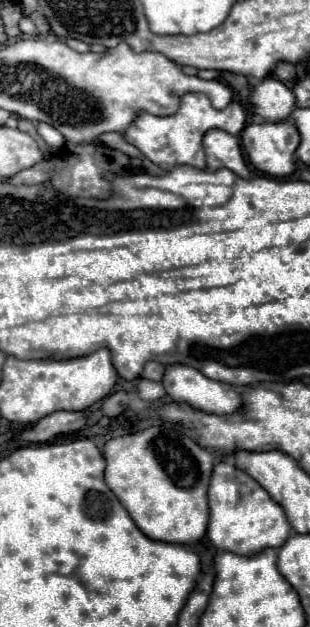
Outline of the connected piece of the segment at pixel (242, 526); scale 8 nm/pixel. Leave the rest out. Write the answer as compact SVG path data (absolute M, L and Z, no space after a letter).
M217 462L209 484L209 526L207 536L219 550L257 552L257 548L279 548L291 534L287 516L267 490L247 472L231 462Z

